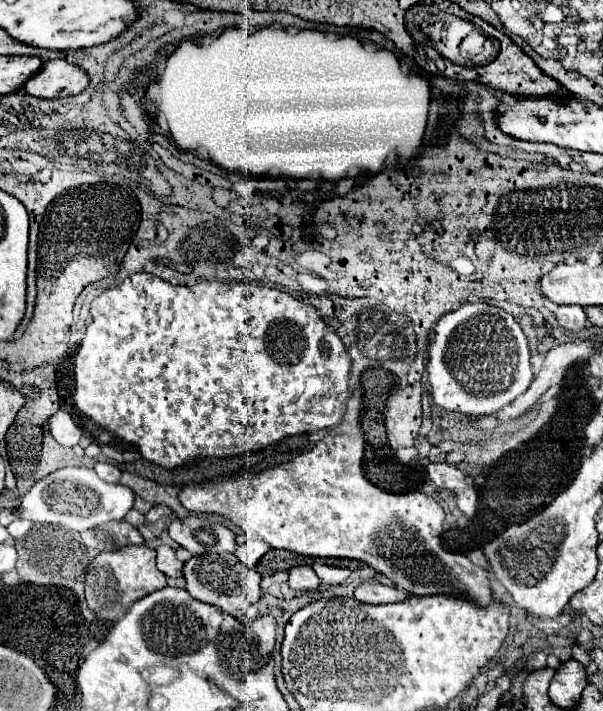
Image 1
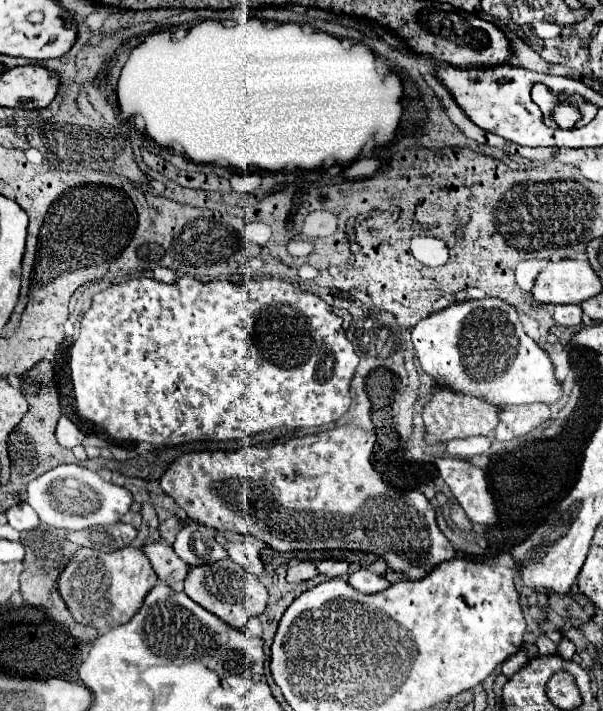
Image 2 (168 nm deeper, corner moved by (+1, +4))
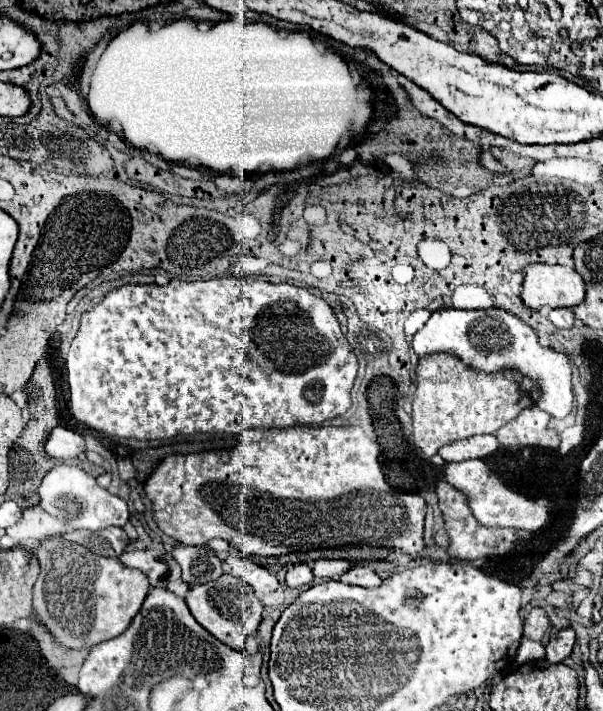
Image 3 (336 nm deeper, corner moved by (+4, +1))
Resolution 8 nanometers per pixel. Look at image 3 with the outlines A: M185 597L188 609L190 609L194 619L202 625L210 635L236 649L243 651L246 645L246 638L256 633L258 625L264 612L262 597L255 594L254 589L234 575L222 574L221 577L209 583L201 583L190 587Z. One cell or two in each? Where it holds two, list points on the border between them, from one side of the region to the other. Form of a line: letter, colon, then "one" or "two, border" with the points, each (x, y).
A: one

